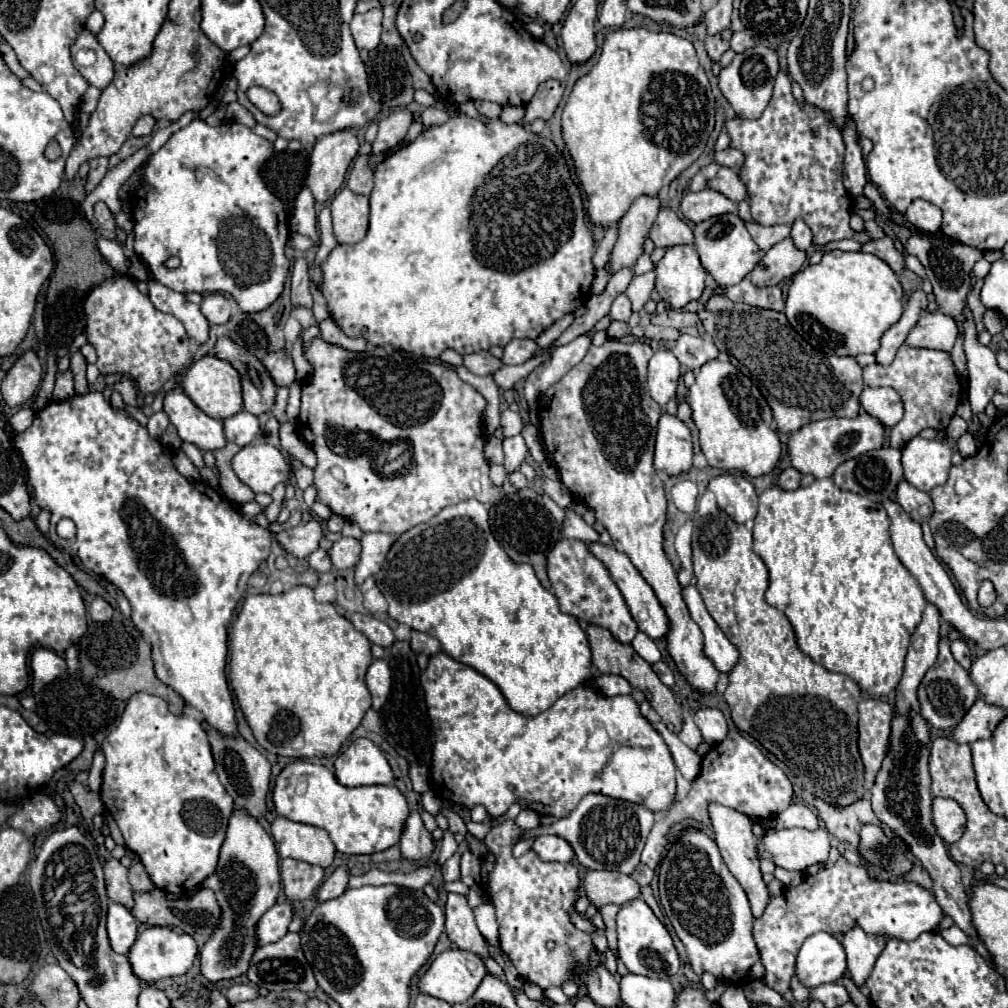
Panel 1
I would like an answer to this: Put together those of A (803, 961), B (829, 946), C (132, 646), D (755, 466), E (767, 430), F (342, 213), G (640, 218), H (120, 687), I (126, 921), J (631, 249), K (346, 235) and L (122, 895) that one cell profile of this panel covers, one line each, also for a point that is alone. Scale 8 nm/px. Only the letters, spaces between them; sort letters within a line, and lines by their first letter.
A B
C H
D E
F K
G J
I
L

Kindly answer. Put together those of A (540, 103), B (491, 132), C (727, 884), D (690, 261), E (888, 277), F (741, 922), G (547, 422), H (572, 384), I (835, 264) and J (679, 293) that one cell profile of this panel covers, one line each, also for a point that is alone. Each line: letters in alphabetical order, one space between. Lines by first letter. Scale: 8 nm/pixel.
A
B
C F
D J
E I
G H

